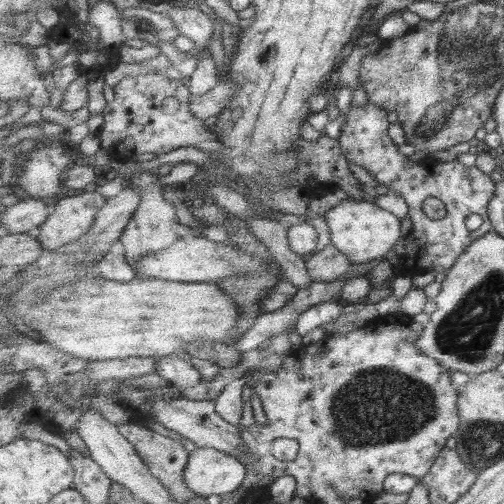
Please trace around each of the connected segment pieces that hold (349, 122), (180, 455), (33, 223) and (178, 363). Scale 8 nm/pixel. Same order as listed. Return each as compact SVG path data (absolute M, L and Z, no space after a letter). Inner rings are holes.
M370 100L360 106L351 103L339 136L343 155L350 163L361 166L374 176L379 184L387 186L388 190L400 193L409 207L412 228L404 239L406 250L400 257L400 264L395 267L395 276L403 274L411 277L423 272L446 274L473 241L494 230L488 211L496 183L476 165L467 168L456 159L446 162L430 157L424 161L409 160L392 142L387 112ZM429 196L444 203L447 213L442 219L432 220L423 212L423 204ZM471 214L483 218L482 225L473 231L465 224Z
M129 423L127 426L117 427L120 434L125 435L138 450L138 454L148 464L150 471L169 489L175 500L179 502L189 502L191 498L198 496L187 484L185 484L184 472L190 457L189 451L185 450L179 441L162 436L153 432L146 426Z
M20 199L5 212L2 226L7 234L34 233L55 212L57 203L58 199Z
M156 356L156 373L179 388L201 384L203 376L191 362L167 356Z

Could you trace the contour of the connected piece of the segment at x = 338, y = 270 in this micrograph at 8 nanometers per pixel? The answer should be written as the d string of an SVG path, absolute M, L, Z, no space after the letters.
M332 242L315 253L307 262L308 274L313 282L331 283L343 277L353 265L351 258Z

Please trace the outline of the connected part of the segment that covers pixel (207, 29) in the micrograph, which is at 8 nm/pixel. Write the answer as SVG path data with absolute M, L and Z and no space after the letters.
M171 7L165 14L172 16L183 35L205 48L213 38L213 19L193 7Z

